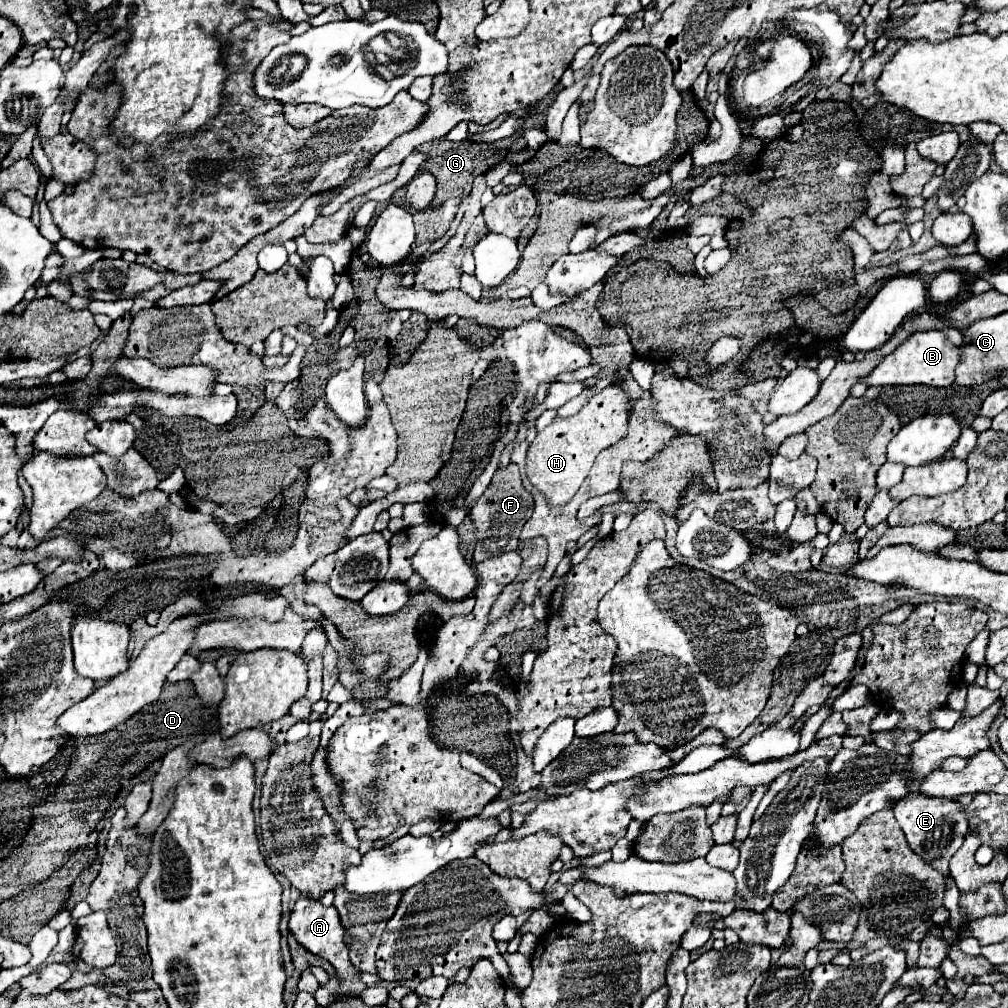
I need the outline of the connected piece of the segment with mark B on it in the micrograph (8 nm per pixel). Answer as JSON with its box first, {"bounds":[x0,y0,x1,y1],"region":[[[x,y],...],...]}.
{"bounds":[859,331,959,387],"region":[[[923,331],[913,333],[907,341],[903,341],[891,355],[887,355],[869,375],[861,377],[859,383],[869,387],[885,387],[885,385],[931,385],[931,387],[947,387],[955,381],[955,367],[959,365],[959,351],[953,343],[945,339],[939,331]]]}

